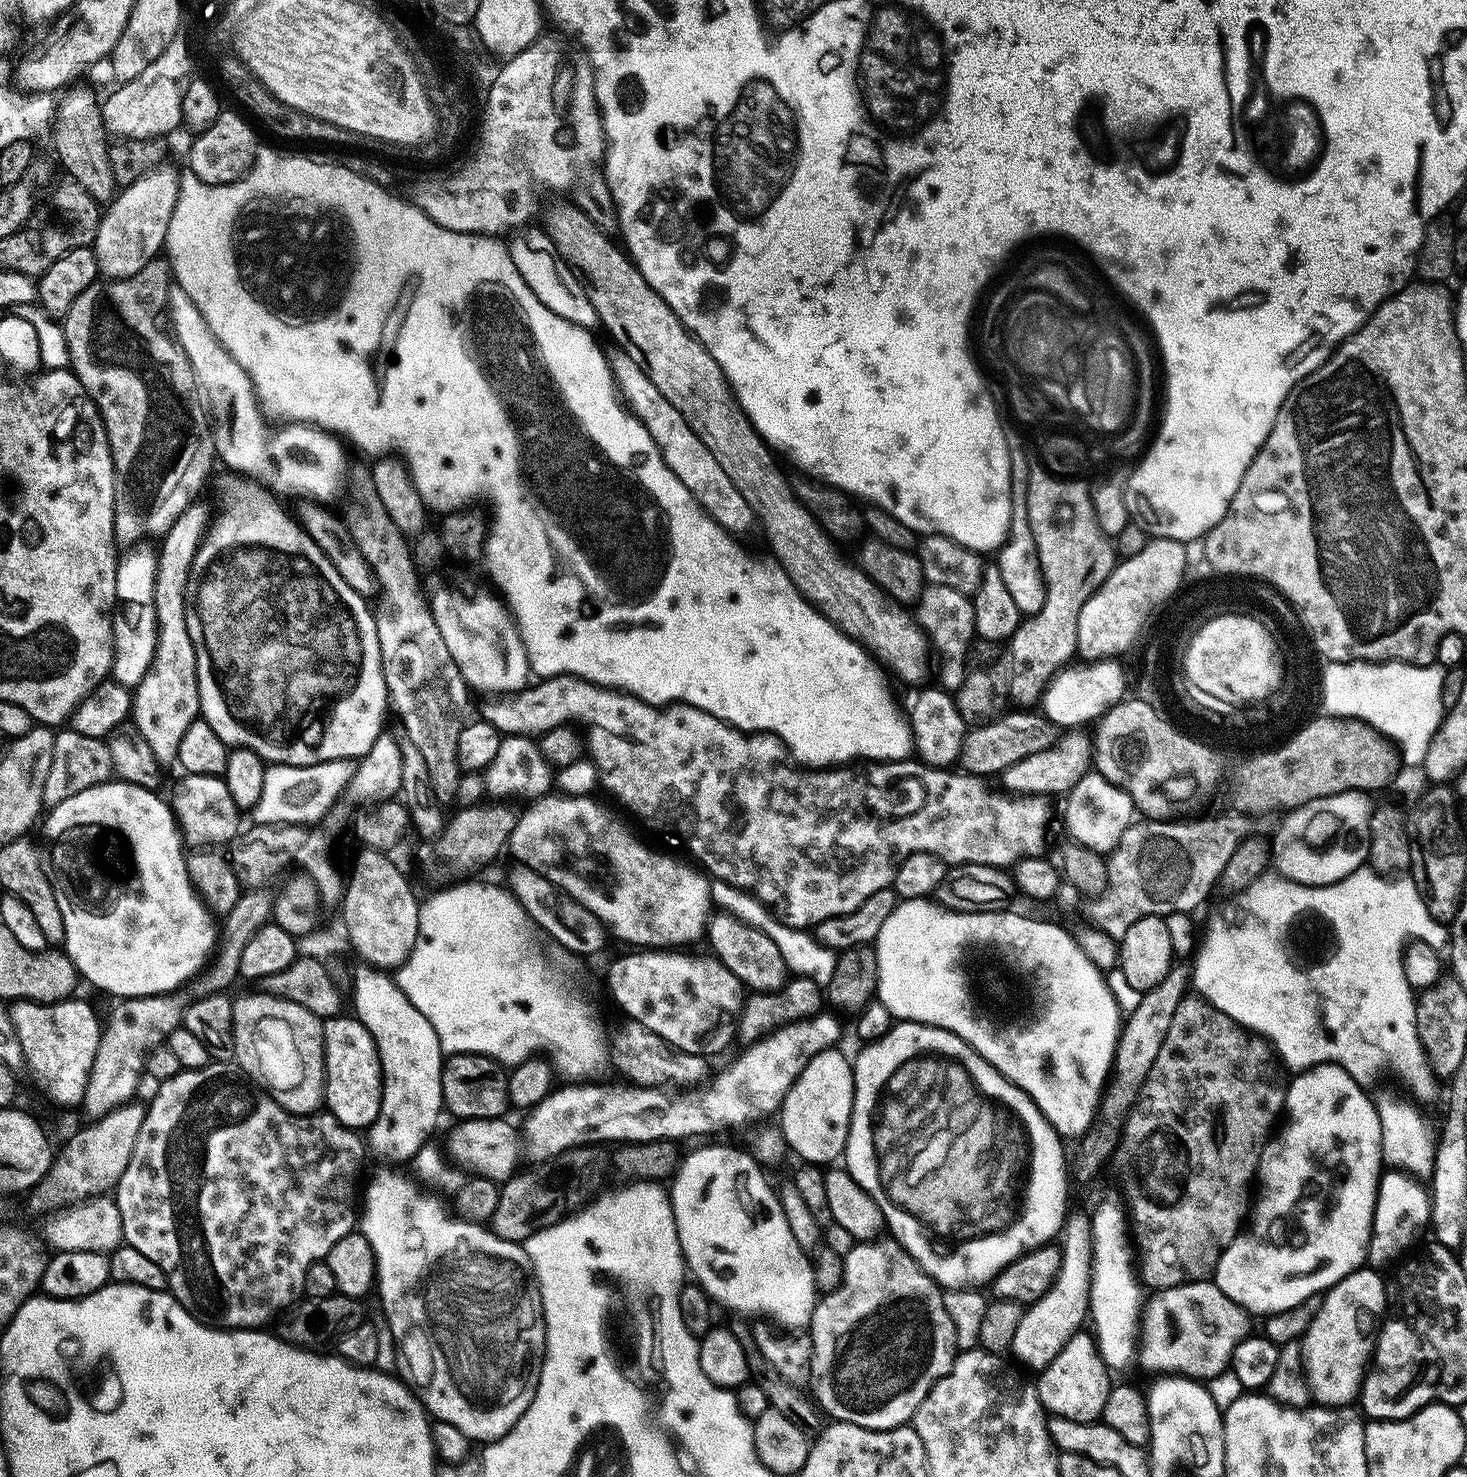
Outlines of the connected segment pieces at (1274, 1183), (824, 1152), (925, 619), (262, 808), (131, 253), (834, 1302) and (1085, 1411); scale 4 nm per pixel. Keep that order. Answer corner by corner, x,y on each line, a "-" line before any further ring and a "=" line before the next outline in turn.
1316,1064
1291,1078
1293,1080
1290,1080
1284,1094
1284,1112
1286,1120
1288,1116
1288,1125
1284,1129
1281,1127
1269,1139
1260,1155
1260,1164
1256,1167
1258,1191
1255,1193
1254,1203
1250,1208
1250,1223
1239,1236
1233,1238
1230,1246
1224,1248
1214,1269
1214,1283
1220,1287
1222,1294
1226,1294
1226,1298
1230,1298
1238,1306
1242,1306
1245,1312
1249,1314
1257,1312
1257,1317
1260,1318
1266,1317
1272,1312
1290,1310
1290,1306
1298,1306
1298,1302
1302,1302
1306,1298
1327,1292
1329,1288
1342,1282
1342,1278
1346,1278
1351,1272
1358,1271
1367,1261
1372,1219
1375,1217
1376,1194
1379,1190
1382,1169
1385,1167
1379,1107
1374,1103
1374,1100
1372,1104
1371,1098
1364,1093
1367,1091
1345,1068
1339,1068
1336,1064
=
834,1047
814,1054
790,1086
778,1109
778,1127
785,1145
791,1151
793,1148
801,1156
801,1161
817,1166
828,1166
839,1161
848,1141
854,1102
854,1064
840,1051
839,1047
=
931,584
921,592
918,607
920,610
917,610
916,616
919,625
924,629
933,649
938,650
942,660
939,683
947,691
955,692
963,684
967,674
968,656
966,658
966,654
972,640
975,641
976,638
972,599
967,593
953,590
948,586
=
331,760
310,766
273,765
265,767
262,798
251,809
258,824
319,825
333,811
336,799
343,797
356,773
356,760
=
168,167
150,171
133,184
121,187
103,209
94,241
101,277
121,280
133,276
161,255
180,189
178,172
=
877,1238
875,1240
853,1243
852,1249
843,1253
842,1259
844,1277
841,1279
840,1285
833,1292
823,1293
816,1301
816,1309
812,1311
812,1322
810,1325
812,1367
810,1372
814,1380
816,1376
817,1397
815,1396
815,1399
824,1412
826,1410
832,1415
831,1419
833,1421
862,1426
863,1428
877,1428
878,1430
899,1428
911,1421
912,1416
916,1413
918,1406
922,1402
922,1398
926,1398
926,1394
930,1394
930,1390
936,1385
938,1378
942,1378
952,1369
952,1364
958,1355
954,1322
950,1322
950,1314
946,1314
944,1292
931,1276
927,1276
920,1269
916,1259
904,1247
891,1238
=
1079,1330
1069,1338
1058,1356
1039,1373
1040,1380
1037,1379
1035,1385
1045,1413
1091,1424
1103,1417
1108,1391
1114,1380
1108,1377
1109,1365
1104,1363
1093,1333
1086,1331

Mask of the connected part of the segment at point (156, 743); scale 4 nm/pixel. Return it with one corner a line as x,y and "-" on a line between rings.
202,504
188,507
174,522
174,526
162,537
156,558
154,574
154,610
156,611
156,649
154,662
146,678
134,690
131,723
146,738
153,756
161,766
176,764
178,746
190,722
200,716
200,695
196,677
194,642
190,642
190,630
186,630
186,590
192,562
204,538
210,522

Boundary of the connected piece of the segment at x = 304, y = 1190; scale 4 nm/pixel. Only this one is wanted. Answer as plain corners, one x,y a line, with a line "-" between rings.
209,1062
201,1068
185,1068
178,1074
174,1074
174,1078
159,1081
156,1097
152,1100
152,1105
147,1105
144,1121
142,1122
142,1130
138,1130
138,1138
134,1142
134,1154
130,1154
130,1162
126,1166
126,1170
122,1174
122,1178
116,1183
114,1189
114,1199
118,1210
122,1214
122,1230
124,1231
123,1243
134,1244
137,1246
146,1246
146,1251
150,1258
163,1261
164,1257
164,1240
176,1240
176,1261
173,1262
172,1268
168,1272
168,1288
170,1289
176,1300
185,1308
187,1312
192,1313
197,1320
204,1321
205,1324
219,1326
225,1330
260,1330
265,1327
267,1320
275,1321
281,1315
280,1311
291,1309
304,1296
304,1283
306,1282
306,1270
310,1270
310,1266
316,1260
322,1260
327,1257
329,1250
334,1246
334,1242
338,1242
338,1238
344,1238
346,1234
350,1234
358,1224
358,1188
356,1192
356,1179
360,1176
360,1171
364,1168
364,1152
366,1156
366,1144
362,1139
359,1131
353,1130
345,1126
342,1122
338,1122
338,1118
334,1118
332,1113
327,1110
317,1111
315,1114
307,1116
298,1116
295,1112
287,1112
271,1094
261,1090
259,1087
251,1088
248,1084
236,1080
233,1084
227,1084
224,1081
225,1065
220,1062

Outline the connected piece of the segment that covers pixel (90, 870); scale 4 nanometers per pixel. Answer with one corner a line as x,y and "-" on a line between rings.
113,778
106,784
99,784
98,786
90,786
90,790
82,790
82,794
74,794
74,798
66,798
66,802
62,802
58,806
54,806
47,813
46,819
43,821
44,832
48,835
48,840
52,843
52,864
50,860
50,872
54,877
54,883
56,885
56,897
58,898
59,909
62,910
62,920
64,922
64,938
62,941
63,951
72,960
72,965
76,968
77,973
81,977
84,976
93,984
96,988
101,988
104,992
109,992
110,995
116,996
115,998
127,998
129,996
163,996
165,994
171,994
177,990
183,989
185,987
184,983
191,981
193,977
197,975
209,963
210,957
213,955
214,949
218,944
218,928
212,925
212,920
214,921
213,913
209,912
208,907
204,905
203,900
200,899
200,895
196,893
196,888
190,882
188,877
188,871
184,865
186,852
182,847
182,837
180,834
180,829
176,822
176,815
172,812
172,805
167,799
164,800
160,797
161,793
159,791
152,791
150,789
144,789
142,786
137,784
127,784
125,780
119,778

